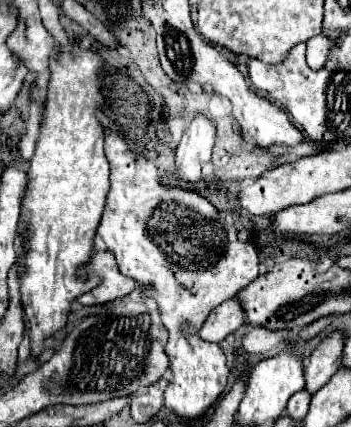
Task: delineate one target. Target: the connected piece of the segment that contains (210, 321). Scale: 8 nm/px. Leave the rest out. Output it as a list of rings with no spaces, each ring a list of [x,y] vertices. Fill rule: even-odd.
[[[235,298],[225,300],[223,304],[219,304],[203,322],[201,330],[197,332],[201,340],[209,340],[209,342],[223,342],[225,336],[233,334],[241,324],[245,322],[243,310],[239,306],[239,302]]]

